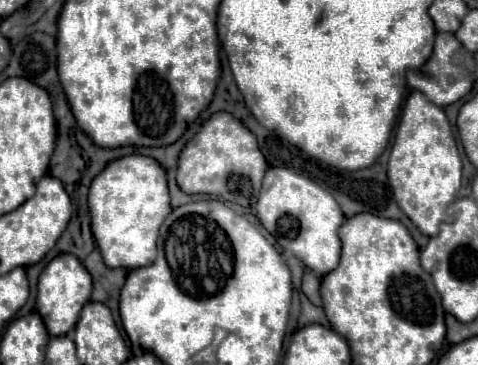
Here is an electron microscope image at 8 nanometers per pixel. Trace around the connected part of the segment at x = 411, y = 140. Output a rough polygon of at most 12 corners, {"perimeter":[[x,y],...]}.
{"perimeter":[[405,101],[387,177],[431,237],[461,187],[445,111]]}

